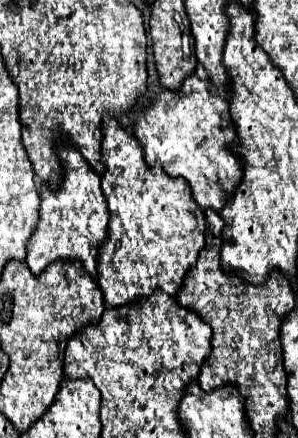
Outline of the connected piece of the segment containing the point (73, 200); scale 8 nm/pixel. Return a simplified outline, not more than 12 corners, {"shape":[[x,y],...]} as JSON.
{"shape":[[61,149],[27,245],[37,275],[77,259],[97,277],[109,211],[99,173]]}

